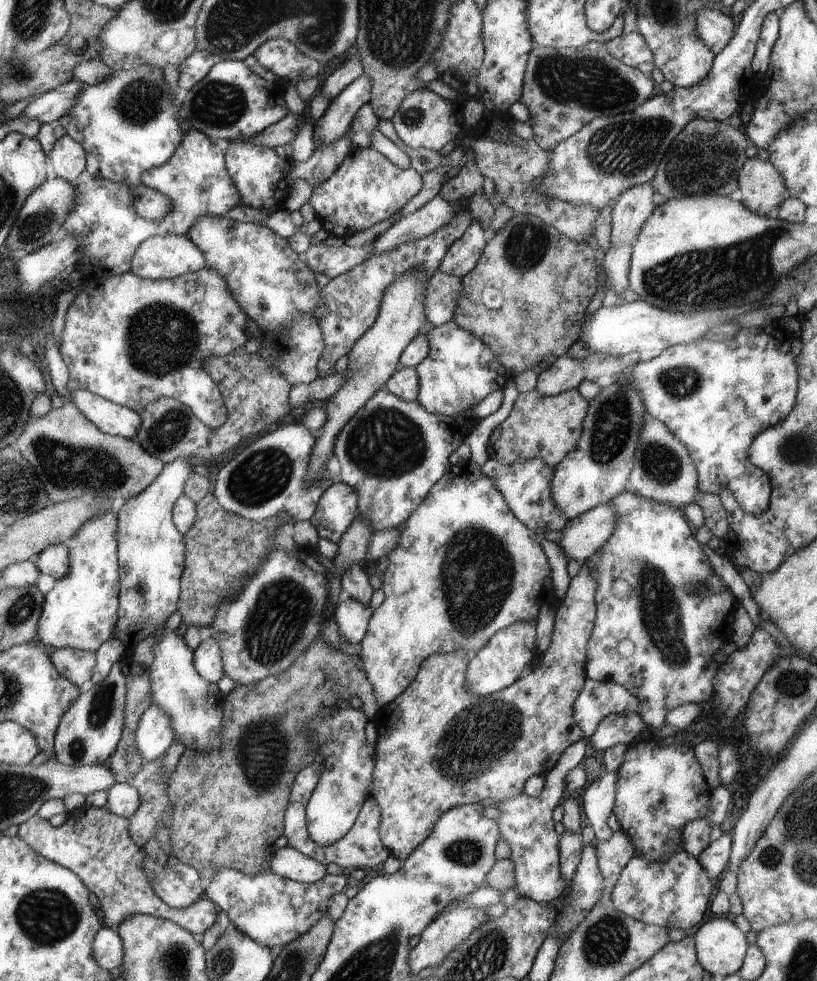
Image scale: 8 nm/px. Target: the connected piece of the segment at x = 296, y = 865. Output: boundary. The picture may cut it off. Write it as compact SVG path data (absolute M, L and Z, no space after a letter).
M287 845L271 860L271 867L278 876L299 882L315 883L327 875L327 867Z

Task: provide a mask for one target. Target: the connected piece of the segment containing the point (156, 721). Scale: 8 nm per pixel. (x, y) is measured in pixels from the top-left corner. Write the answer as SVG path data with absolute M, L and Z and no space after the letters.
M156 702L143 714L135 732L135 743L146 760L154 760L165 754L175 740L169 714Z

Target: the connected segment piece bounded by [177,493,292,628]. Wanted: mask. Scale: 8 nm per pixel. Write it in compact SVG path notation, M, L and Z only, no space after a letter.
M208 493L196 505L197 517L192 528L184 535L185 542L185 567L181 576L181 593L178 612L182 615L182 621L190 625L210 626L215 620L218 610L228 599L233 599L246 586L248 579L260 571L267 562L267 556L271 555L271 548L277 546L274 541L276 529L284 526L289 530L292 520L286 516L284 520L278 517L253 521L247 517L228 512L219 505L219 500L212 493Z

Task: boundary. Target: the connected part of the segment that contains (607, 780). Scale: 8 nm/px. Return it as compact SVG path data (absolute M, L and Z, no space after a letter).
M607 773L584 790L586 795L582 800L581 810L586 814L598 841L606 841L614 834L607 820L613 814L616 787L617 774Z

